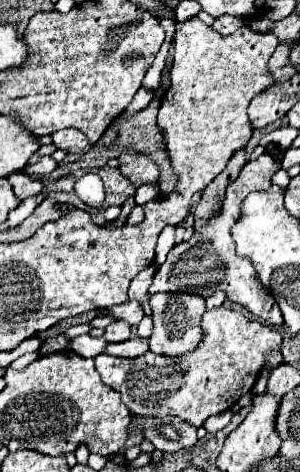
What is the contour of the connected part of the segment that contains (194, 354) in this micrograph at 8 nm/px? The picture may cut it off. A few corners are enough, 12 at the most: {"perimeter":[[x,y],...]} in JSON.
{"perimeter":[[226,306],[186,358],[100,354],[134,416],[200,428],[252,392],[278,330]]}

